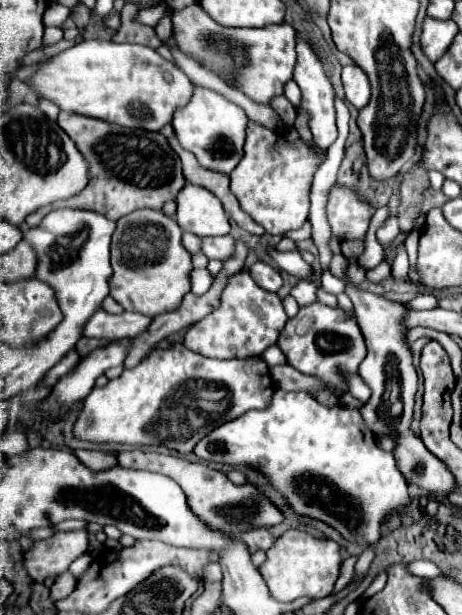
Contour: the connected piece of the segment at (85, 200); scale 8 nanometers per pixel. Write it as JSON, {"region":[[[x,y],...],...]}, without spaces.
{"region":[[[60,112],[58,126],[74,140],[76,148],[80,148],[86,162],[90,162],[90,180],[82,192],[72,198],[66,198],[54,208],[82,208],[104,214],[110,220],[120,220],[122,216],[138,210],[138,208],[162,208],[164,202],[176,198],[180,188],[186,184],[182,176],[182,166],[178,154],[170,148],[168,140],[160,136],[160,132],[140,130],[138,136],[134,132],[126,132],[118,124],[110,124],[104,120]]]}

